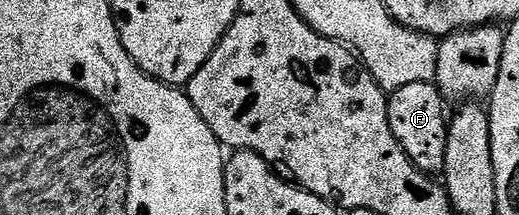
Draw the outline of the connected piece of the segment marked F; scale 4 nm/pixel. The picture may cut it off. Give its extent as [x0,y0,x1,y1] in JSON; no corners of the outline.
[387,82,447,175]

